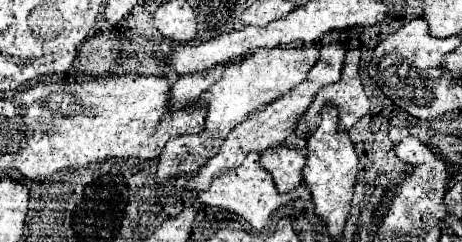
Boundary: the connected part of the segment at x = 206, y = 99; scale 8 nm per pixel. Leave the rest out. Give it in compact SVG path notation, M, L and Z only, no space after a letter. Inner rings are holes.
M308 47L308 49L260 49L258 53L252 53L244 57L238 63L232 63L224 69L218 83L212 85L196 103L208 107L206 115L206 129L200 135L184 135L174 137L166 143L160 159L158 159L158 181L166 181L170 177L176 177L180 173L194 175L210 157L214 157L226 139L226 135L248 119L250 113L262 109L262 105L270 105L270 101L276 101L282 97L288 89L296 87L304 81L308 71L314 67L314 63L320 57L320 49Z

